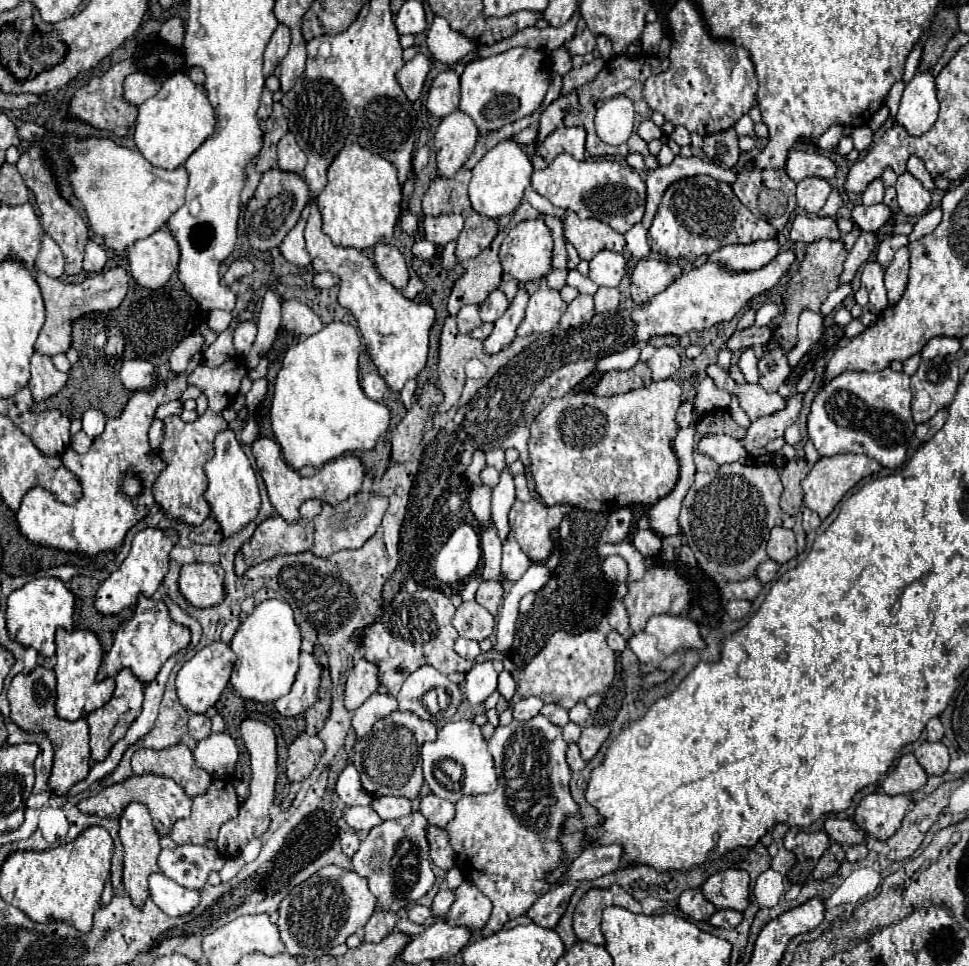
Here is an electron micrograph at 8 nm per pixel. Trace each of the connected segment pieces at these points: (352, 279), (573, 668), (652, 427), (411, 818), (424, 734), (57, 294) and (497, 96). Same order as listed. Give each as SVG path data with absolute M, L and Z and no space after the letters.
M311 203L311 213L305 227L305 241L307 251L313 257L311 265L315 267L315 271L331 271L339 275L339 305L347 307L355 315L361 335L365 339L365 347L379 375L393 391L401 391L405 381L415 379L427 363L429 331L435 321L435 309L429 301L407 299L399 289L395 289L389 281L377 275L379 271L375 263L359 249L335 245L321 231L321 213L317 209L317 203Z
M602 619L597 629L585 631L581 635L557 631L541 649L541 653L525 667L523 675L517 681L517 695L535 695L545 703L557 703L565 709L571 709L579 699L587 699L593 693L603 693L617 674L616 654L605 643L605 637L610 632L608 619Z
M665 379L665 381L653 381L649 387L641 387L623 395L611 395L611 397L597 397L593 393L567 393L561 399L553 399L531 423L531 439L529 439L529 459L531 465L527 467L527 471L533 475L535 481L535 493L541 497L541 501L545 505L557 505L557 503L569 503L573 507L579 509L587 509L587 511L615 511L633 503L643 503L643 505L653 505L655 501L659 501L661 497L665 497L677 483L679 479L679 463L677 457L671 449L671 441L675 439L679 427L675 423L675 413L681 405L681 387L673 381L673 379Z
M417 811L407 817L383 821L379 827L371 829L369 835L361 841L359 851L353 855L353 871L359 877L367 879L369 891L377 899L375 911L391 909L397 913L399 909L421 899L433 887L435 875L431 871L425 829L427 819Z
M395 711L379 719L373 729L353 747L353 765L361 775L365 793L369 793L371 797L401 795L407 799L417 799L419 789L423 785L419 749L425 741L435 741L435 733L435 725L417 717L415 713Z
M113 267L107 271L101 271L95 277L85 279L83 283L63 283L59 279L53 279L45 273L37 273L37 283L41 287L43 299L45 299L45 311L47 311L47 321L37 337L35 351L43 355L57 355L57 353L67 353L71 349L71 333L73 333L73 319L79 319L87 313L97 313L97 311L113 311L121 305L121 301L127 295L127 283L129 275L123 267Z
M513 47L499 55L471 61L461 73L461 103L463 109L477 125L479 133L499 129L521 117L531 115L543 101L549 89L551 59L547 53L529 47Z

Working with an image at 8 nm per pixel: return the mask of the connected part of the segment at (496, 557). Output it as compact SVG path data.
M493 519L485 523L485 529L481 531L481 549L483 549L483 579L499 579L501 573L501 539L497 535L497 527Z

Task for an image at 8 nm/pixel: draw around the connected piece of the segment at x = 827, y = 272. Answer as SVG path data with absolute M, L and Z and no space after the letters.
M821 239L821 241L815 241L815 243L807 245L807 253L805 253L797 273L787 283L787 291L785 291L785 297L783 297L783 315L781 315L779 323L775 325L775 329L773 329L773 337L765 345L765 351L777 349L777 347L781 347L783 351L791 351L797 345L797 321L799 321L799 315L805 309L821 309L827 295L839 285L839 277L843 273L845 257L847 257L847 251L845 251L841 241Z

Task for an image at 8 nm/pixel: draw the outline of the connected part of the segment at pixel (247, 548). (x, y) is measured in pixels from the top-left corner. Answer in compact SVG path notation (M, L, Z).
M309 499L301 505L301 519L295 523L287 523L283 517L267 517L261 521L249 541L243 543L241 551L235 557L235 573L243 575L249 567L271 559L275 555L285 555L285 553L301 553L309 551L313 547L313 517L321 513L321 501L319 499Z

